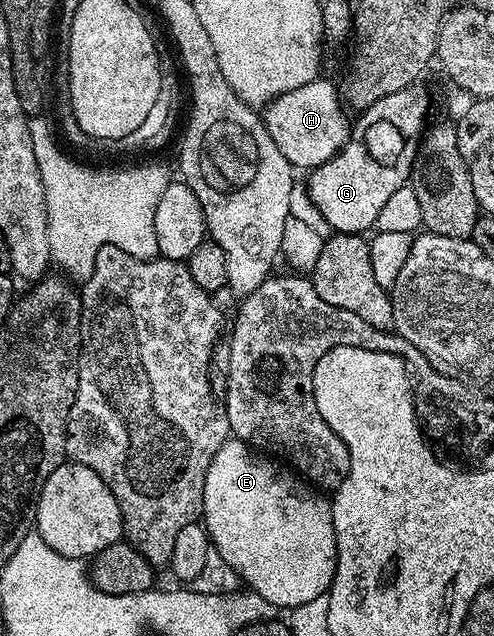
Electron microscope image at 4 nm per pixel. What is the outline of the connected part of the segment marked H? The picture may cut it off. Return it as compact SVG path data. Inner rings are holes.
M318 78L307 82L307 86L287 90L287 94L270 100L268 104L264 105L263 119L267 134L275 142L275 146L279 146L279 150L283 150L283 158L287 158L287 162L291 162L294 169L316 170L322 164L330 163L333 157L341 151L342 146L348 142L351 120L345 117L345 112L347 113L347 108L339 95L338 85L332 84L331 81L324 80L324 78Z

